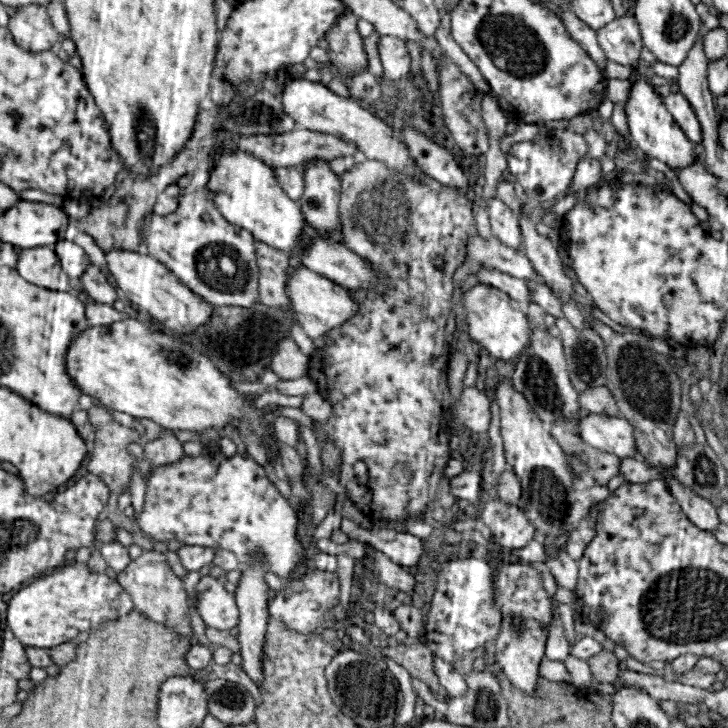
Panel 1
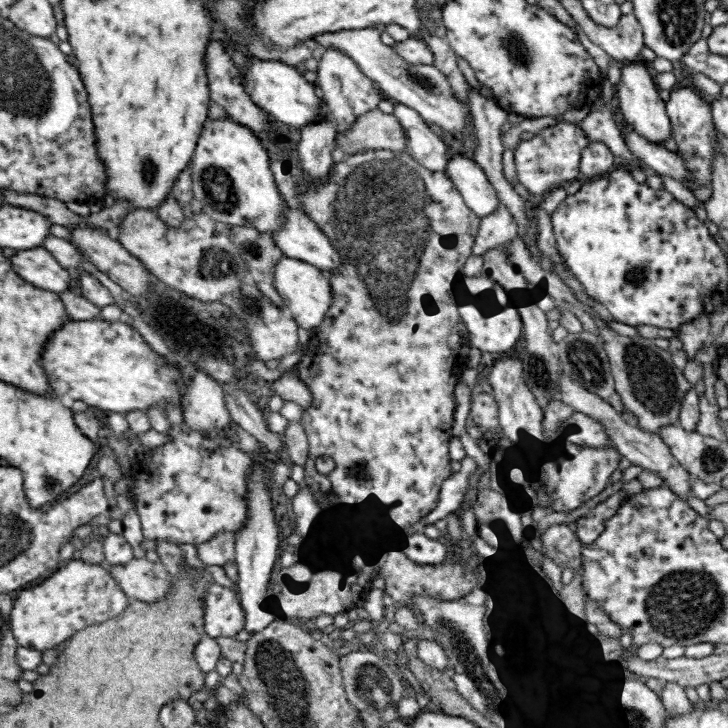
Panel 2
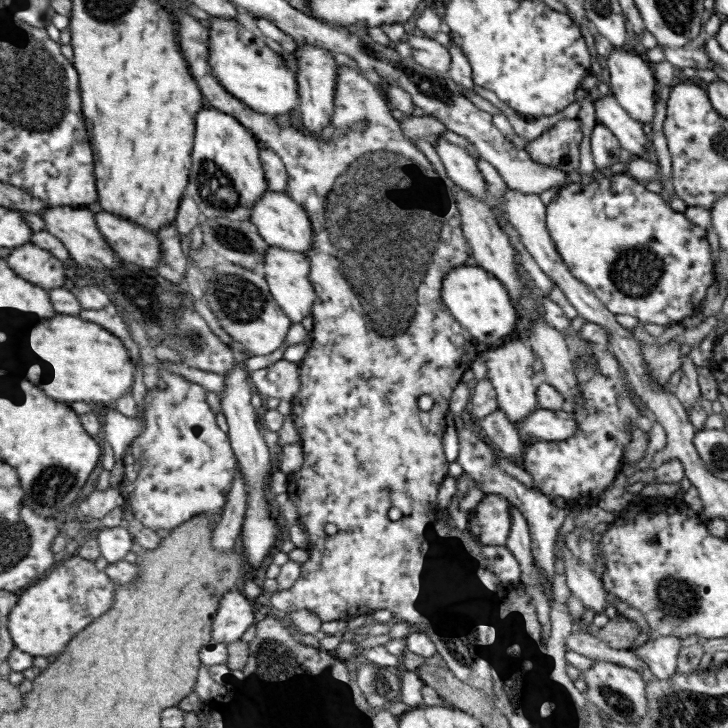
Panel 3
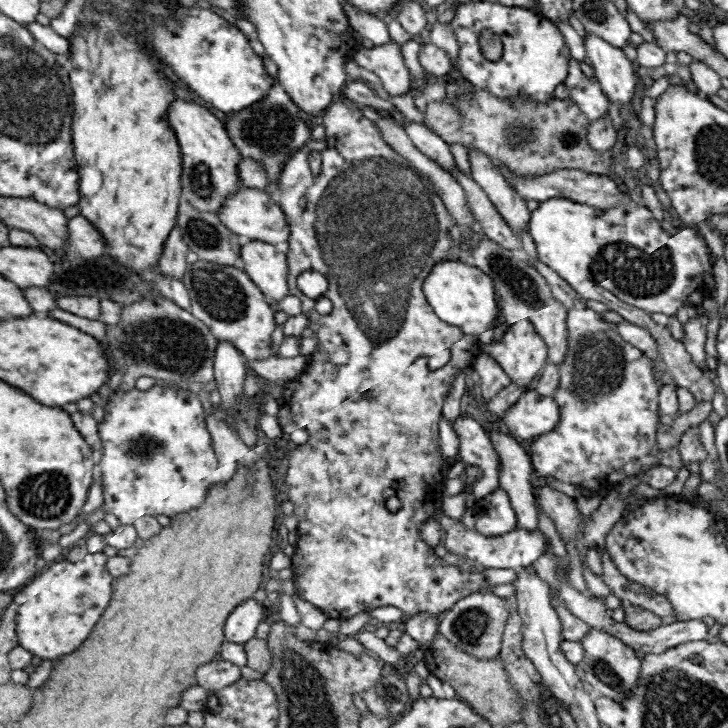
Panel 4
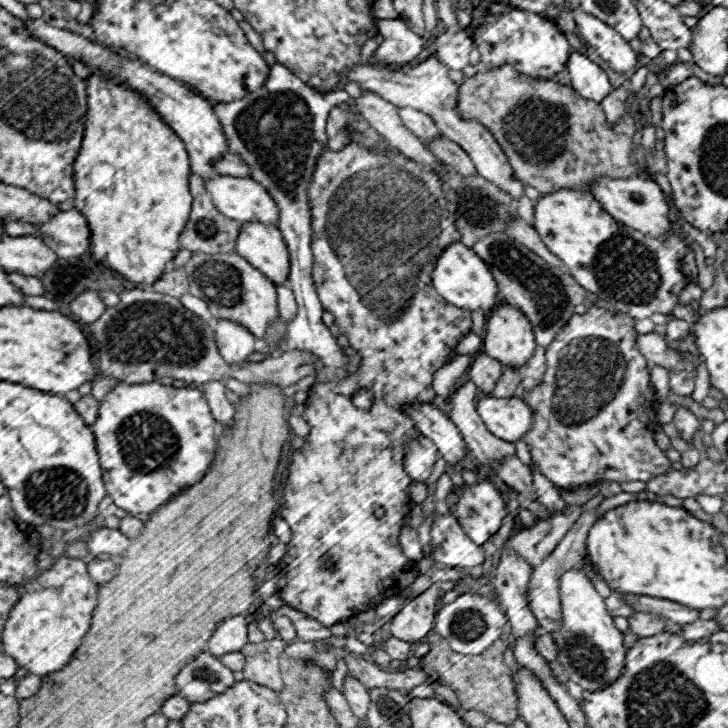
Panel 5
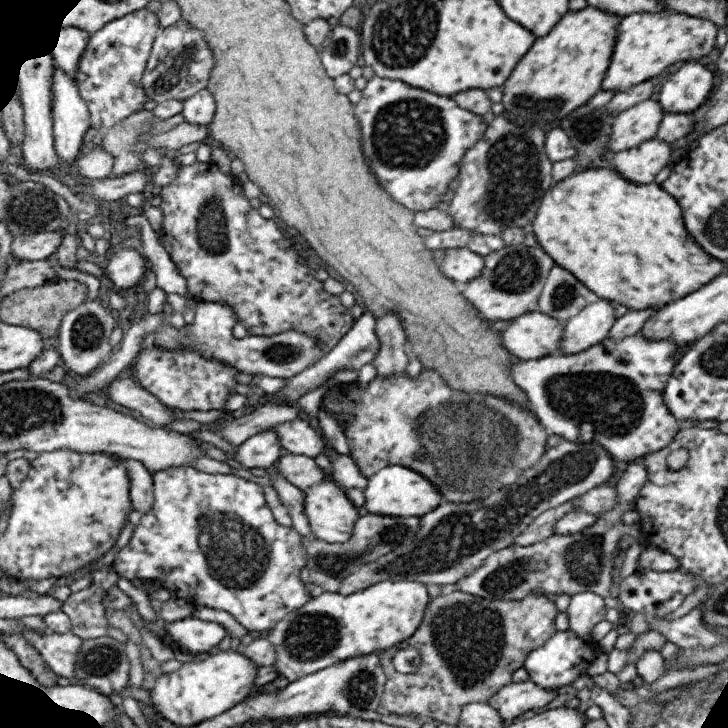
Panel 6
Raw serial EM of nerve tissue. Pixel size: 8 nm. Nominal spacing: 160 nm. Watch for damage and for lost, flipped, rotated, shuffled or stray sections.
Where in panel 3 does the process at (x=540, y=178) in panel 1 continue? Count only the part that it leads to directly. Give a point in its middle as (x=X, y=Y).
(x=558, y=147)

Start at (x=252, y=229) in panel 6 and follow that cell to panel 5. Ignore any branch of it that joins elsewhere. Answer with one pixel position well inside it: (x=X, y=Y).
(x=379, y=221)

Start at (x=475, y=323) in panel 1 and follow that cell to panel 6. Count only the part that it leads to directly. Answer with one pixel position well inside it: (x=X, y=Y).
(x=398, y=490)

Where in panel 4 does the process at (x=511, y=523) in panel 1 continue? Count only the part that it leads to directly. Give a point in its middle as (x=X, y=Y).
(x=493, y=516)

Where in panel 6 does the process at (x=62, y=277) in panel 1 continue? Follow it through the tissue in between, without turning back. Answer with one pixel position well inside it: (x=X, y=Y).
(x=637, y=124)

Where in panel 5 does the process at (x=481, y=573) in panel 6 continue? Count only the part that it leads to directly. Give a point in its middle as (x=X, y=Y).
(x=426, y=87)

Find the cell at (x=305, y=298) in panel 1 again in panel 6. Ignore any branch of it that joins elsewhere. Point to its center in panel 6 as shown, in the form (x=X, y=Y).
(x=534, y=334)

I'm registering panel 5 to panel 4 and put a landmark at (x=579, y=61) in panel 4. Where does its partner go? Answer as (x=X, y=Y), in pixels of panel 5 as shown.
(x=588, y=56)

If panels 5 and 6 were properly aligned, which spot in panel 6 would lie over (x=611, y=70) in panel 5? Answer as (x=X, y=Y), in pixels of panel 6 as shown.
(x=492, y=726)

